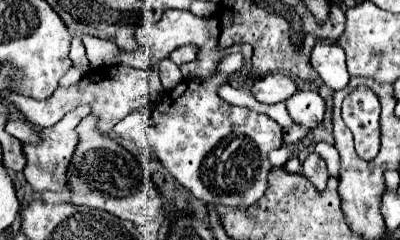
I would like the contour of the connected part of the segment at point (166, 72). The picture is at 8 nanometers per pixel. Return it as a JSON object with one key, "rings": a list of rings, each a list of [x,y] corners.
{"rings":[[[168,58],[160,62],[158,70],[160,70],[160,82],[162,82],[162,88],[164,88],[164,90],[172,90],[174,86],[180,84],[180,80],[182,80],[180,68],[178,68],[174,62],[170,62]]]}

